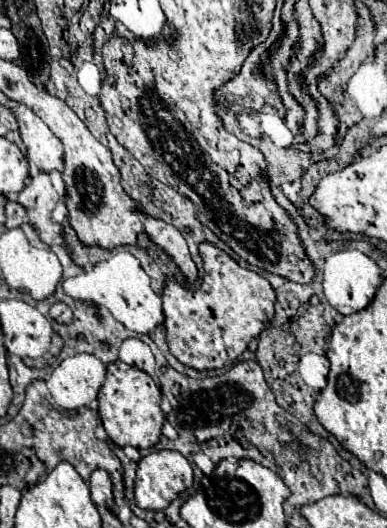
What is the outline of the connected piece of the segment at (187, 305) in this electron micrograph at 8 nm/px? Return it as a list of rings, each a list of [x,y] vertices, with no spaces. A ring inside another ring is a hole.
[[[210,243],[200,245],[200,253],[204,259],[204,277],[202,285],[198,289],[184,289],[176,281],[168,281],[166,289],[162,293],[164,301],[164,327],[166,327],[166,339],[168,339],[168,349],[170,353],[184,365],[196,369],[196,371],[208,371],[208,369],[218,369],[234,363],[236,357],[240,357],[252,339],[256,339],[270,323],[274,317],[274,289],[270,283],[260,277],[254,271],[242,269],[232,257],[228,257],[224,251]]]

